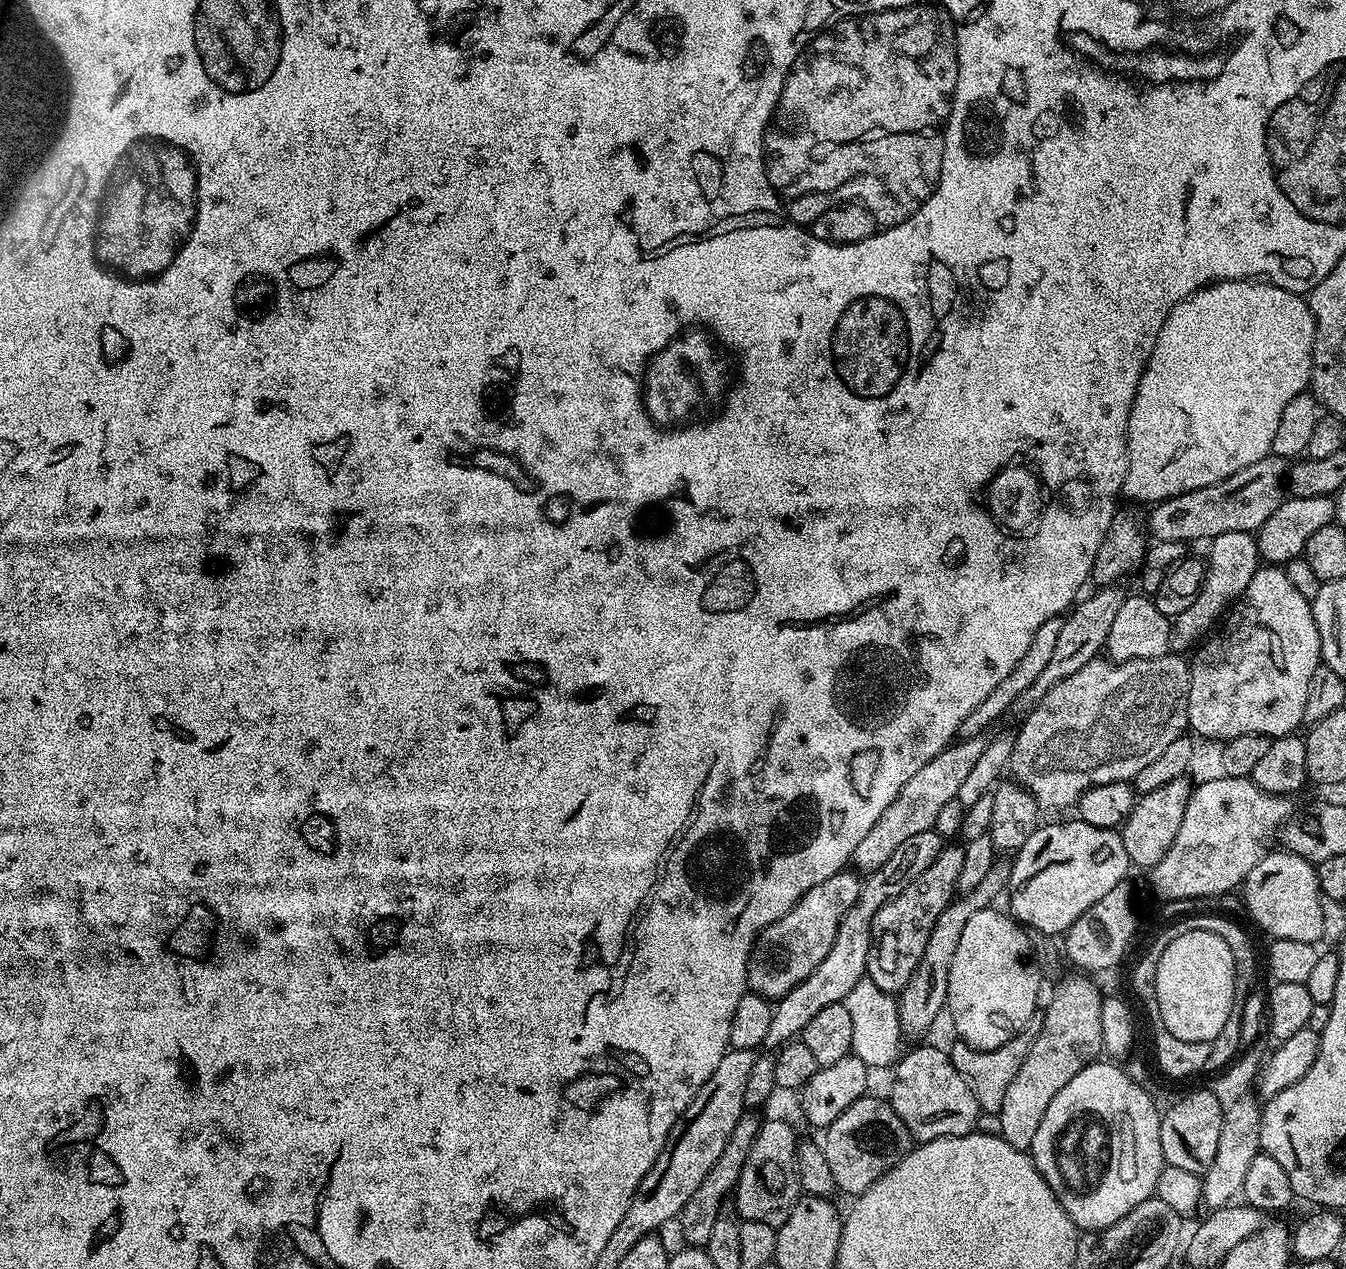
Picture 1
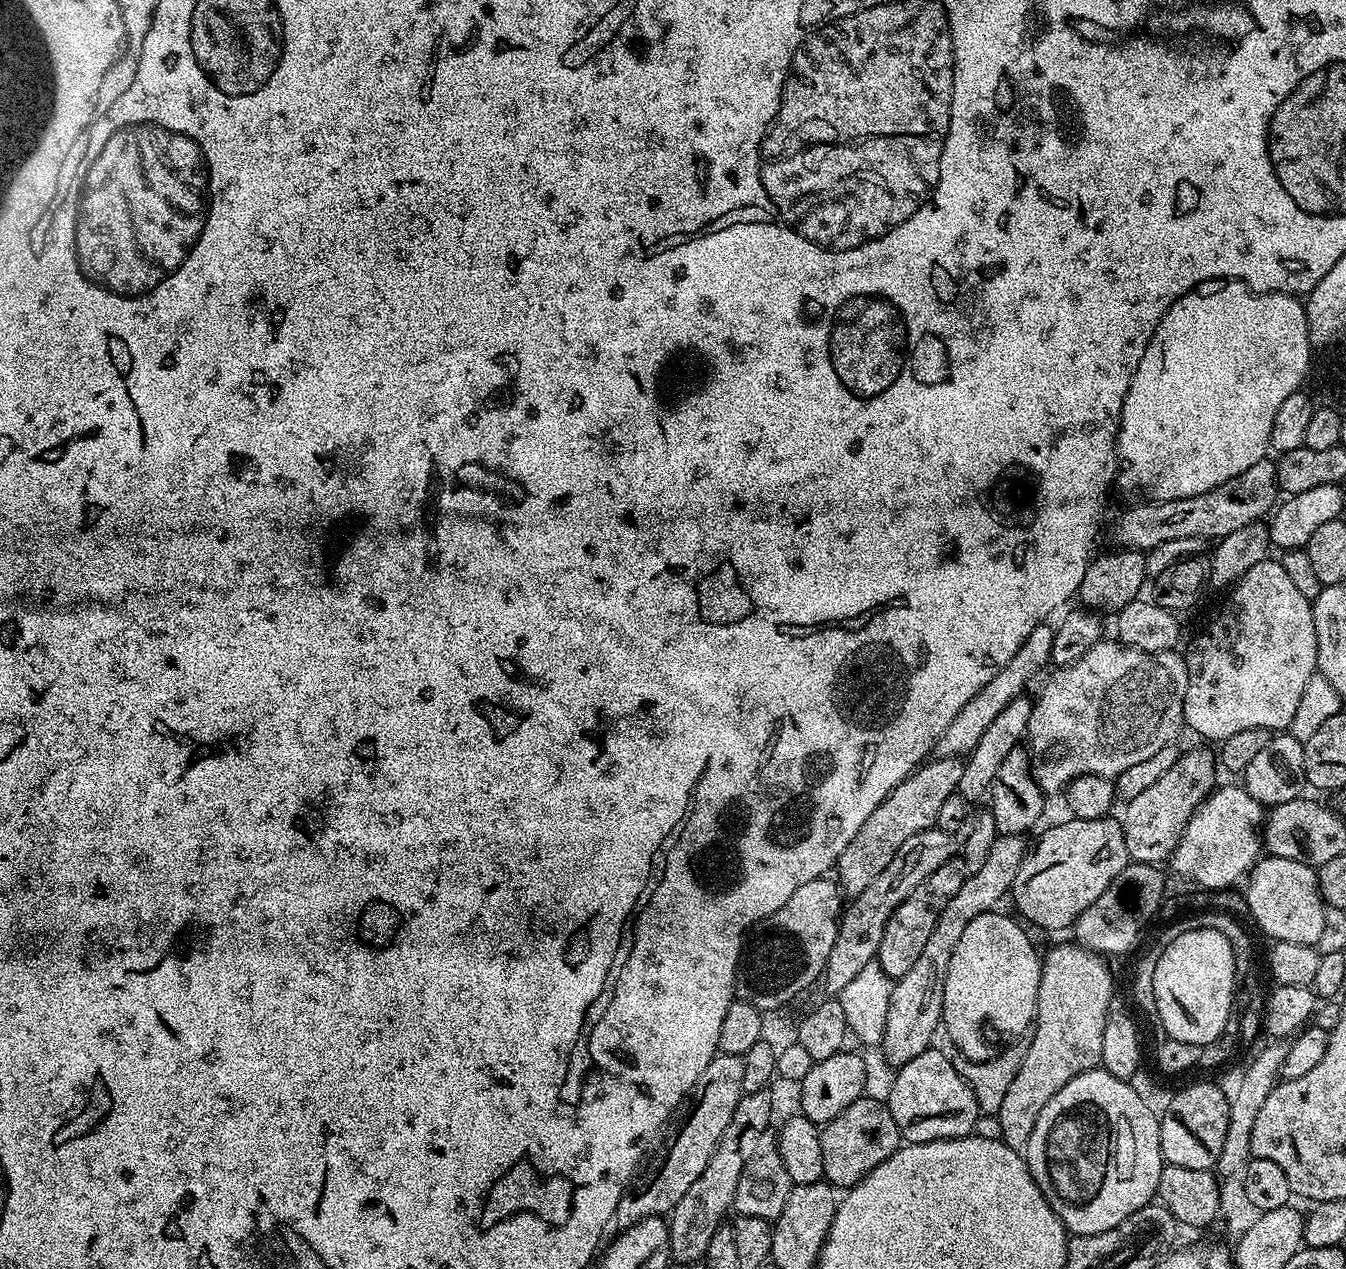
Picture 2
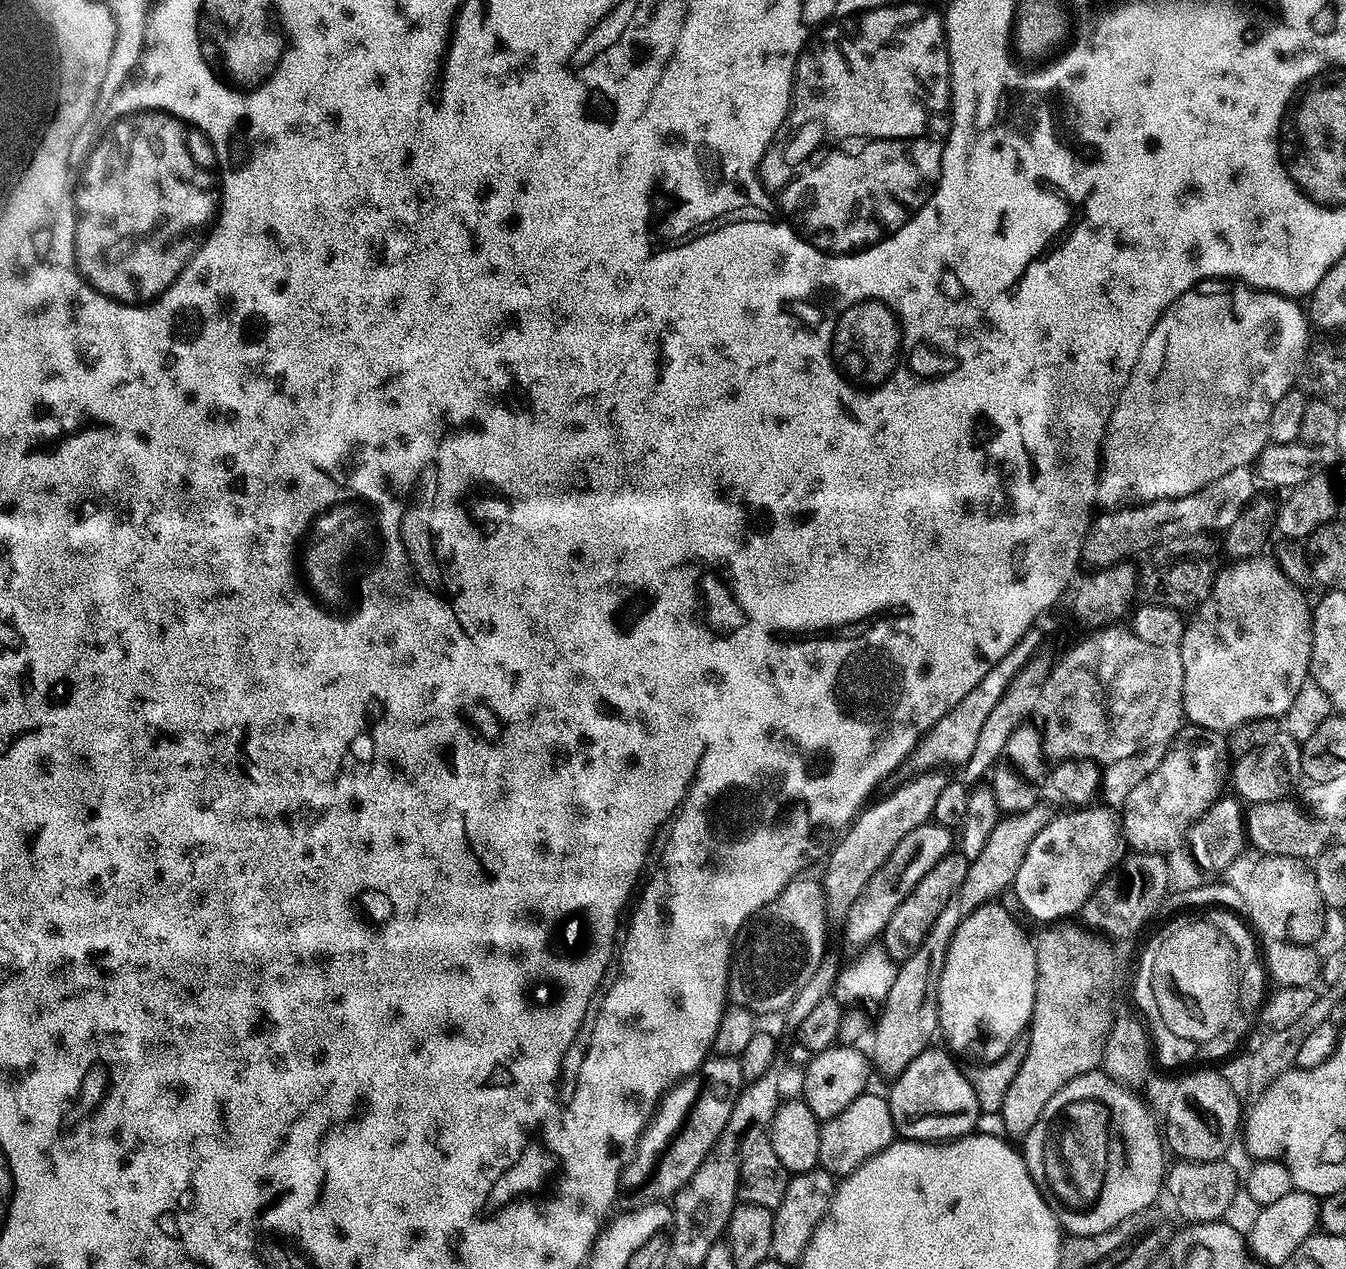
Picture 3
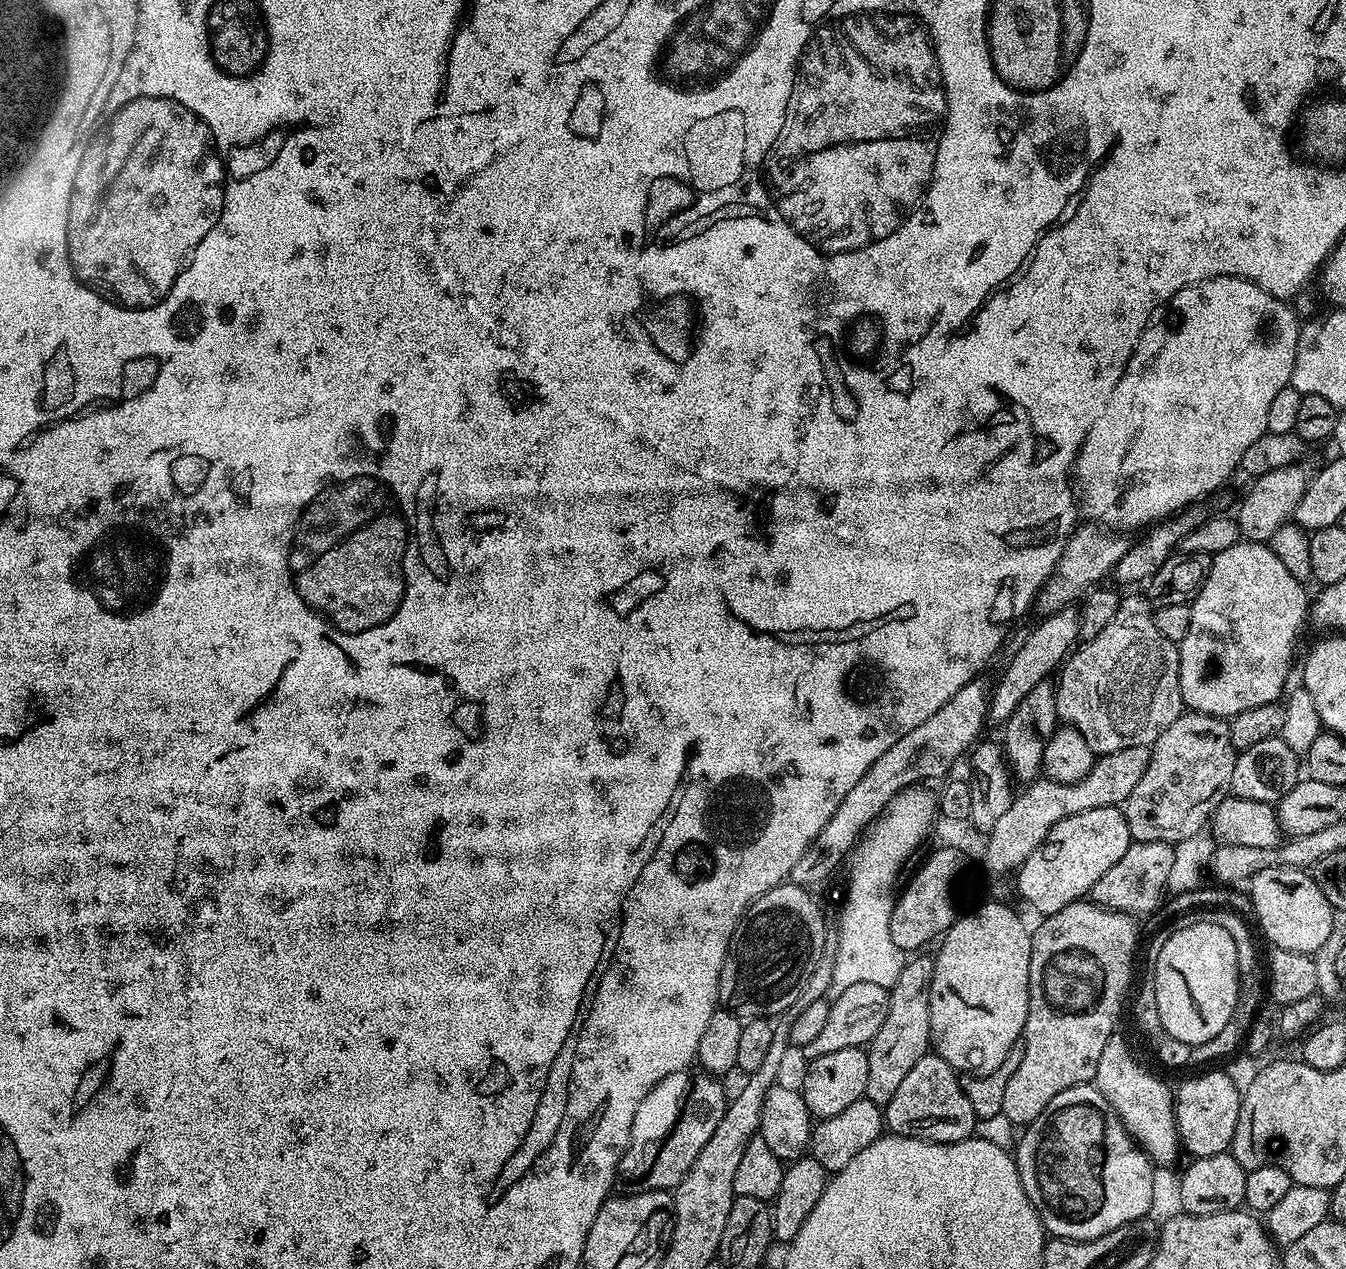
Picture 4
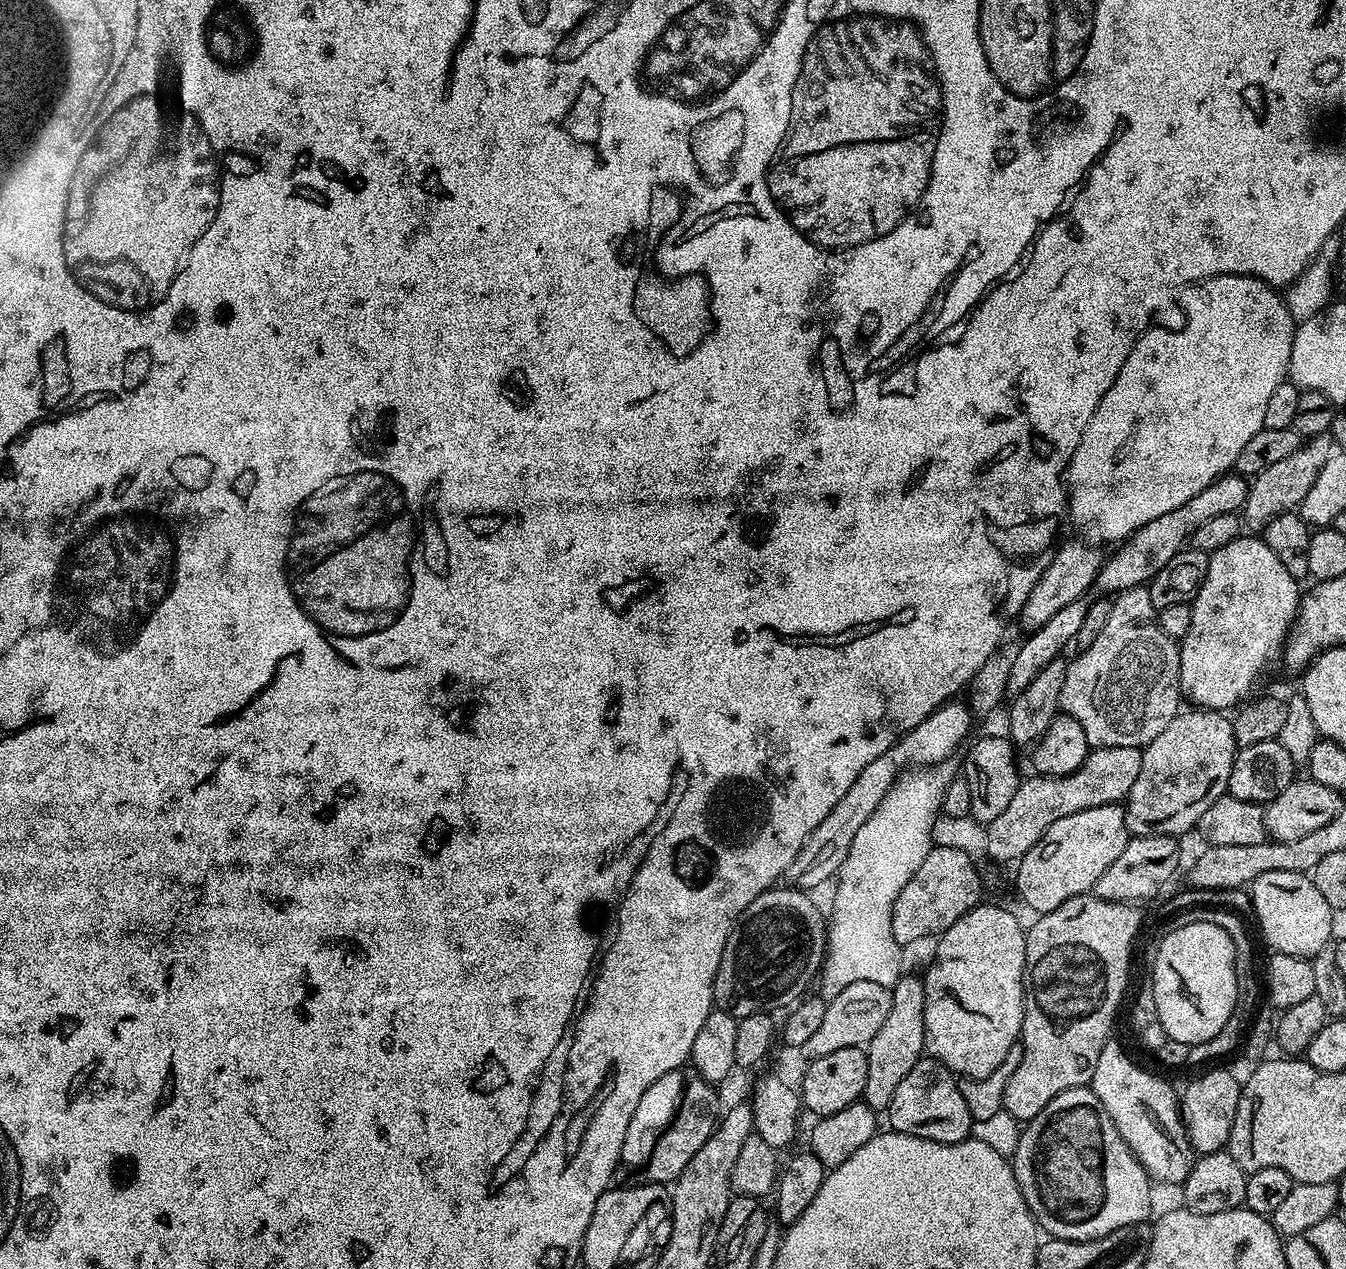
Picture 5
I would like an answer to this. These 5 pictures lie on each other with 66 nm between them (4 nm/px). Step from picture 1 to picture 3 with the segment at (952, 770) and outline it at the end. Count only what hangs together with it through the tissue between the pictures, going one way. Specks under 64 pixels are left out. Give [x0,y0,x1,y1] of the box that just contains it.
[821,770,949,938]

